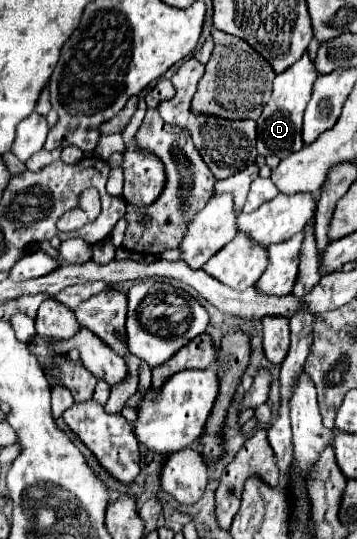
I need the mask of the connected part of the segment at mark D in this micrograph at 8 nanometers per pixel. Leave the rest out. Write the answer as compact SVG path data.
M303 53L303 57L293 63L289 69L285 69L283 73L279 73L273 81L273 95L269 99L269 103L263 107L261 117L257 119L257 151L259 155L267 157L267 155L277 155L279 159L303 149L303 137L301 137L301 129L303 129L303 111L305 105L309 103L311 97L311 89L315 79L319 77L315 63L311 61L309 53Z

